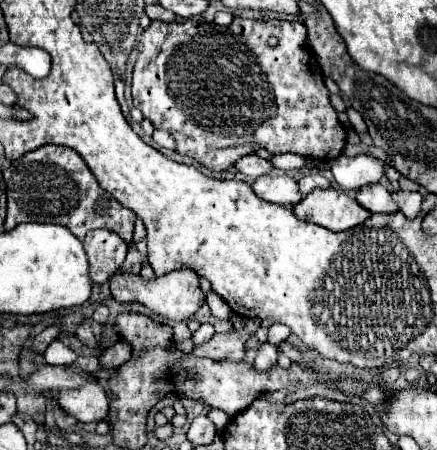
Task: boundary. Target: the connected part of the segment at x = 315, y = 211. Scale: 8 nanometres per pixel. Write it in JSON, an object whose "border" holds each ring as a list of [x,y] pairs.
{"border":[[[336,188],[312,190],[294,206],[294,214],[300,220],[324,226],[332,232],[346,232],[370,218],[368,210]]]}

